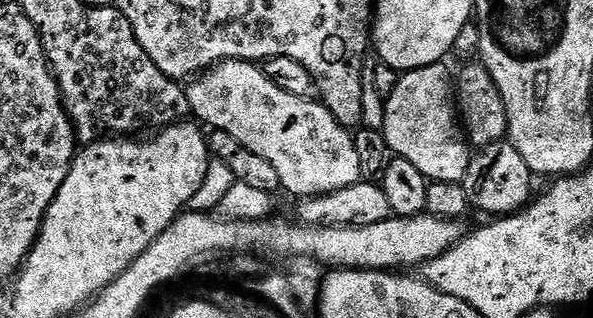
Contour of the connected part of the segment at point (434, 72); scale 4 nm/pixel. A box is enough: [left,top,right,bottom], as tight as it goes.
[383,63,473,183]

